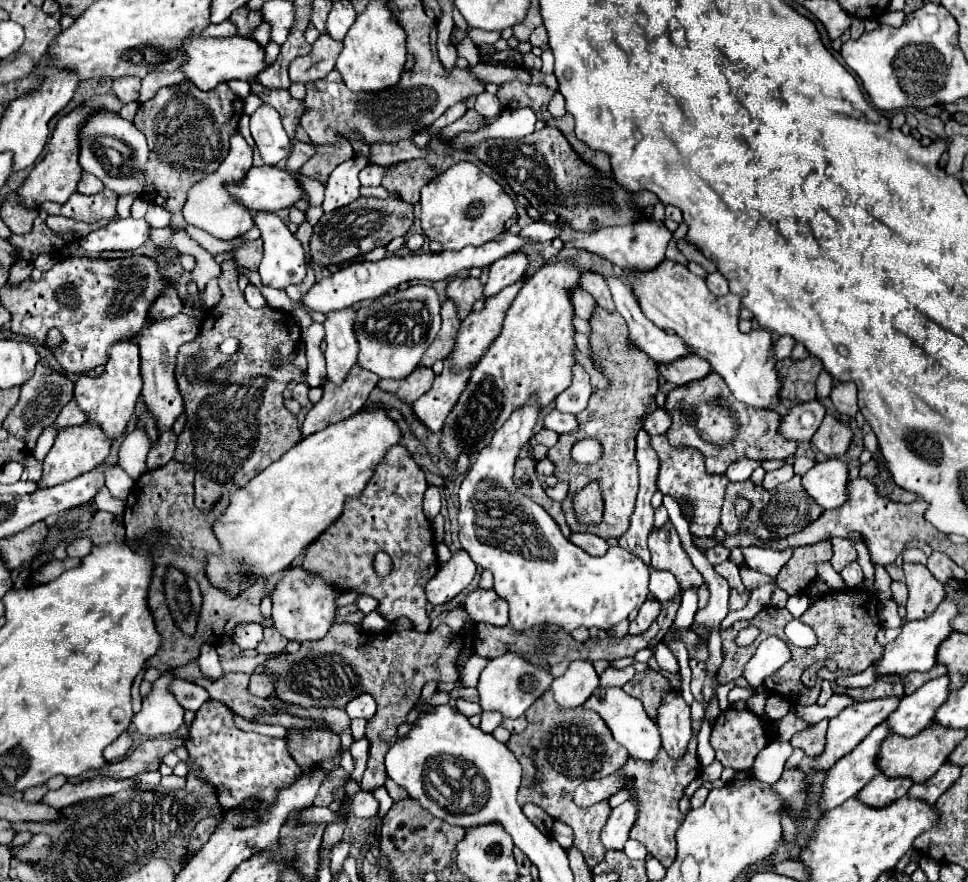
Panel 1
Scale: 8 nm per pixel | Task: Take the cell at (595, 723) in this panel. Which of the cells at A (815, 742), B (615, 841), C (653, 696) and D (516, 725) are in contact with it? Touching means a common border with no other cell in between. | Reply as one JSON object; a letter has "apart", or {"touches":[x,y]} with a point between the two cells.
{"A":"apart","B":{"touches":[602,828]},"C":"apart","D":{"touches":[524,728]}}

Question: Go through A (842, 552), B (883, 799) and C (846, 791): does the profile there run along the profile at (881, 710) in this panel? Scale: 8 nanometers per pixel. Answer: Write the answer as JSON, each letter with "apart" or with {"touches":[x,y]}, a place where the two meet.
{"A":"apart","B":"apart","C":{"touches":[856,745]}}

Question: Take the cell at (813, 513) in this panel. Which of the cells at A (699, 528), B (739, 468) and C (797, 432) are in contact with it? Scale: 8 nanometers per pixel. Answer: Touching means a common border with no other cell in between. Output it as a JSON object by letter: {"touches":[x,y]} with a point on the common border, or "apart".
{"A":{"touches":[722,504]},"B":{"touches":[739,481]},"C":"apart"}

